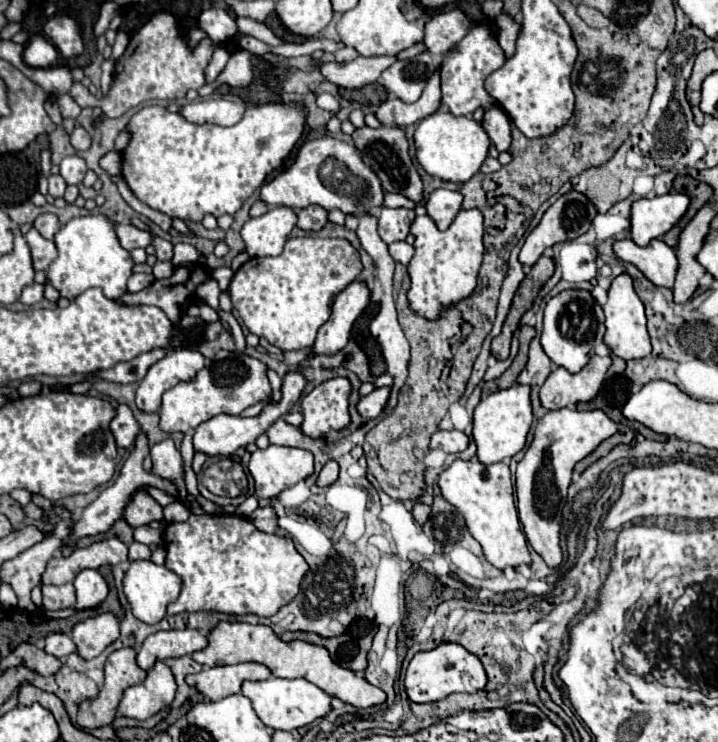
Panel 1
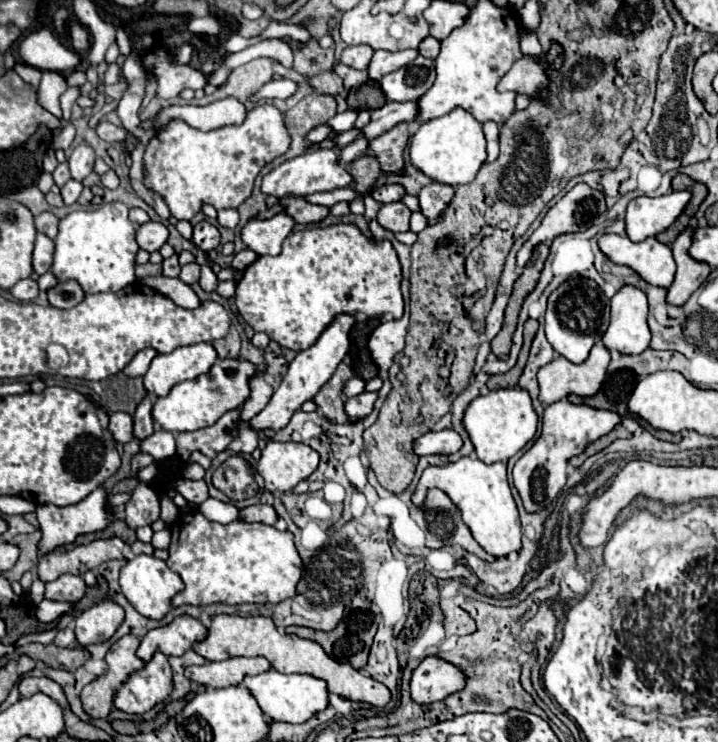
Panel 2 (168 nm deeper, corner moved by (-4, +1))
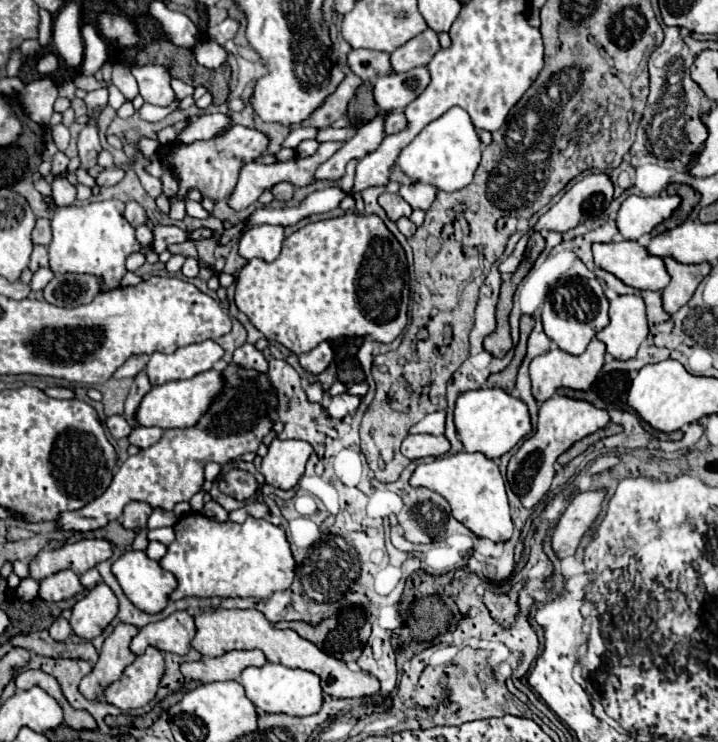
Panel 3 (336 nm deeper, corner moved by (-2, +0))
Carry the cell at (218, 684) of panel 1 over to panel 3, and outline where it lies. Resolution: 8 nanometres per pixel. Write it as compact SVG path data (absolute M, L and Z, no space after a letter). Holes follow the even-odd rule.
M231 650L217 658L203 658L199 662L181 664L185 678L199 682L237 680L247 666L263 666L267 662L261 650Z

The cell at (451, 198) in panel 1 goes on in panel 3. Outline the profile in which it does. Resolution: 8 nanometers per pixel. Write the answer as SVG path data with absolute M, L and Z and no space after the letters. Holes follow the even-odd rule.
M413 182L409 186L401 186L399 190L401 198L407 200L411 204L411 208L421 208L421 210L427 210L433 200L435 200L435 194L437 194L437 188L431 186L431 184L421 184L421 182Z

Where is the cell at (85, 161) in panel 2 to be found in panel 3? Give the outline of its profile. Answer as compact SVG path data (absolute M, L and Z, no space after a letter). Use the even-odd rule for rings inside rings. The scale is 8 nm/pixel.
M101 108L95 110L93 116L89 116L87 126L79 134L79 158L81 158L81 168L85 168L85 170L89 170L91 166L97 164L97 154L101 152L99 128L97 128L99 112L101 112Z

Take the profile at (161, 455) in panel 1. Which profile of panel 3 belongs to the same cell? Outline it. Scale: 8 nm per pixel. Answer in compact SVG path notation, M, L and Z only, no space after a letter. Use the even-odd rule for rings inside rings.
M137 426L131 430L129 434L129 442L139 446L139 448L149 448L153 444L159 442L163 430L161 428L145 428L145 426Z

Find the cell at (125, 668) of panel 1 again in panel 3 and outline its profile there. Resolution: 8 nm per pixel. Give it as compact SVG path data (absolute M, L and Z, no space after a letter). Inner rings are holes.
M117 624L115 630L105 638L97 664L79 684L79 692L85 698L101 698L105 688L121 678L125 666L135 660L135 654L129 650L129 642L137 632L139 628L133 624Z

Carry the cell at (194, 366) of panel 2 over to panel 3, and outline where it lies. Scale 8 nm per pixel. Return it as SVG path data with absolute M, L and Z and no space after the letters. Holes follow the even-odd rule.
M205 340L199 344L183 346L173 354L155 352L147 362L145 370L151 384L155 386L171 380L193 378L205 370L211 370L221 356L223 356L223 348L213 340Z

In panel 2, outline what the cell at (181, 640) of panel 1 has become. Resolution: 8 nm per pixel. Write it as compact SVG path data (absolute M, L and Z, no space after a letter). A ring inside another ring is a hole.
M181 615L165 627L151 629L141 639L141 645L137 649L137 657L143 659L145 663L149 663L153 653L165 653L167 657L183 655L197 641L203 641L205 637L207 637L207 629L201 625L201 621L197 621L189 615Z

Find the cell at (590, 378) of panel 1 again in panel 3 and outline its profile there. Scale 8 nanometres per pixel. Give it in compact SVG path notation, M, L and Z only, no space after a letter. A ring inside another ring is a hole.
M593 338L587 346L587 350L579 356L563 352L559 346L551 346L547 354L541 354L531 360L529 364L529 374L531 374L531 384L533 384L533 396L541 404L547 398L555 394L557 388L573 388L573 390L589 390L591 384L595 382L601 366L605 362L605 346L597 338Z

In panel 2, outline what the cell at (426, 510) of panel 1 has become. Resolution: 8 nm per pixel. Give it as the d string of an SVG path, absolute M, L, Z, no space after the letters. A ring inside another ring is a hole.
M475 455L461 457L455 463L427 467L421 475L417 491L413 493L413 505L422 508L427 489L437 487L449 495L449 499L459 507L459 497L467 497L467 513L463 517L465 525L471 529L475 541L493 557L507 557L513 551L521 551L521 523L515 499L511 495L507 483L507 465L505 463L491 463L485 465Z

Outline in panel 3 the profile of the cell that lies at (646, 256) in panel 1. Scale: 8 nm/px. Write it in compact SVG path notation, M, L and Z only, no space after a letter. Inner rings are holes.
M639 242L593 244L595 264L637 290L663 290L669 274L659 256L651 256Z

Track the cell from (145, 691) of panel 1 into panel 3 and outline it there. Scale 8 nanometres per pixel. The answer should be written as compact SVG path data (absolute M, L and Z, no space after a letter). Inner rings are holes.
M149 646L141 656L135 658L133 664L123 670L123 676L117 682L107 686L105 698L109 704L121 710L141 708L155 698L163 672L163 654L157 648Z

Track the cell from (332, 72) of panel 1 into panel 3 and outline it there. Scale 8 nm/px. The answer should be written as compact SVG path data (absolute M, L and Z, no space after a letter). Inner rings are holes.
M427 28L423 30L423 34L417 34L415 38L411 38L411 42L405 42L391 54L393 70L407 72L417 66L427 66L439 48L441 46L437 34L431 28Z

